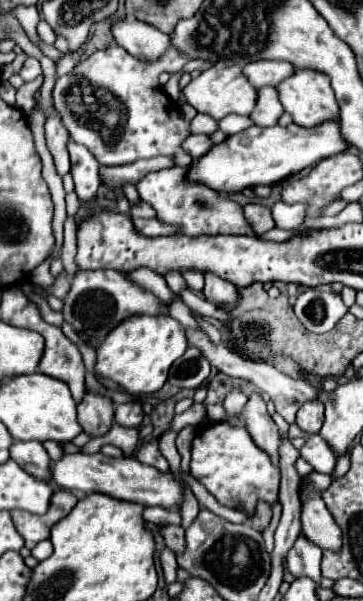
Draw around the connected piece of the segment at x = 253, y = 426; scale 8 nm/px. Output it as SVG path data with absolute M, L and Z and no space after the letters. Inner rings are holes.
M258 394L250 396L240 418L246 422L246 428L252 436L252 440L256 442L256 446L270 456L270 460L276 468L280 468L280 464L278 464L278 460L280 460L278 458L278 446L280 446L278 428L276 428L274 420L268 416L266 404Z

